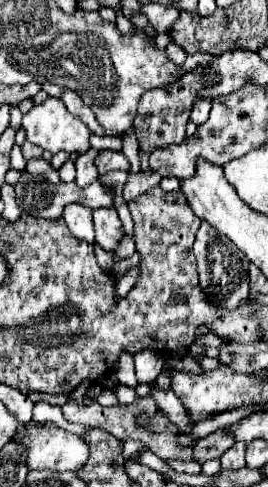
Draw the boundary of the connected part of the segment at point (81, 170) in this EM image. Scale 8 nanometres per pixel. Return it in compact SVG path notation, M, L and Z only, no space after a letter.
M88 149L86 153L80 153L76 157L76 161L74 161L76 163L76 179L74 179L74 183L78 187L86 187L86 185L90 185L92 181L98 179L98 169L94 165L96 155L98 155L96 149Z

